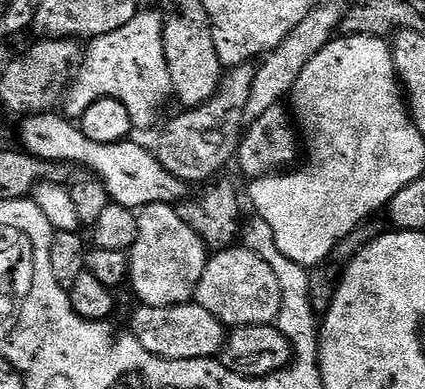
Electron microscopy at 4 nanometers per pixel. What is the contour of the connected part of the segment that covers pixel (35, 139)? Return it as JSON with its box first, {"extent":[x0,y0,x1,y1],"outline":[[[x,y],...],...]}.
{"extent":[18,112,191,212],"outline":[[[58,112],[32,114],[23,117],[21,122],[22,127],[19,128],[18,134],[22,137],[21,145],[26,153],[34,154],[46,162],[59,164],[75,162],[78,166],[87,166],[91,170],[89,172],[91,175],[105,183],[115,206],[123,206],[138,212],[148,205],[182,204],[191,197],[191,187],[168,172],[153,149],[145,150],[140,143],[134,142],[135,140],[116,144],[97,142],[82,131],[81,125],[77,121]]]}

